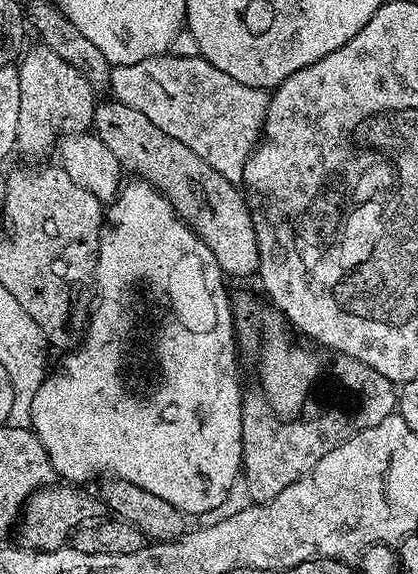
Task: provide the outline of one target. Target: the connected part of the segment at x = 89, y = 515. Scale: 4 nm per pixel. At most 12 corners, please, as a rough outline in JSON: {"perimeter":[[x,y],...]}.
{"perimeter":[[52,484],[23,505],[18,545],[60,550],[102,519],[98,497]]}

